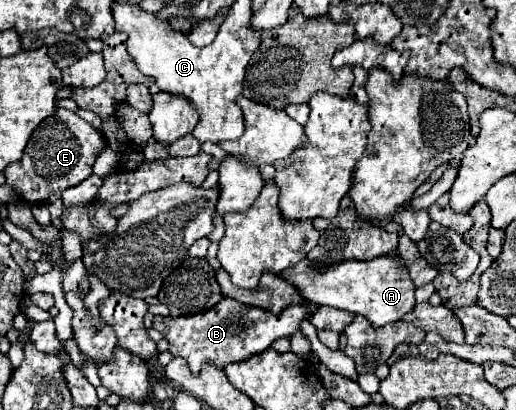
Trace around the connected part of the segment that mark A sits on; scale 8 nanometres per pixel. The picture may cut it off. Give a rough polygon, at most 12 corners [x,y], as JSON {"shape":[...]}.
{"shape":[[397,256],[303,260],[281,278],[309,302],[361,314],[371,326],[415,308]]}

